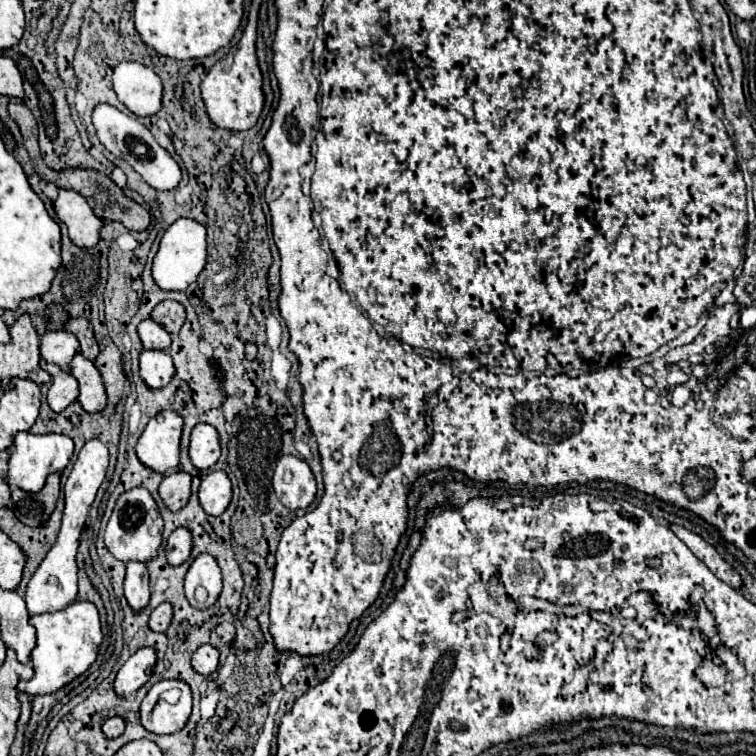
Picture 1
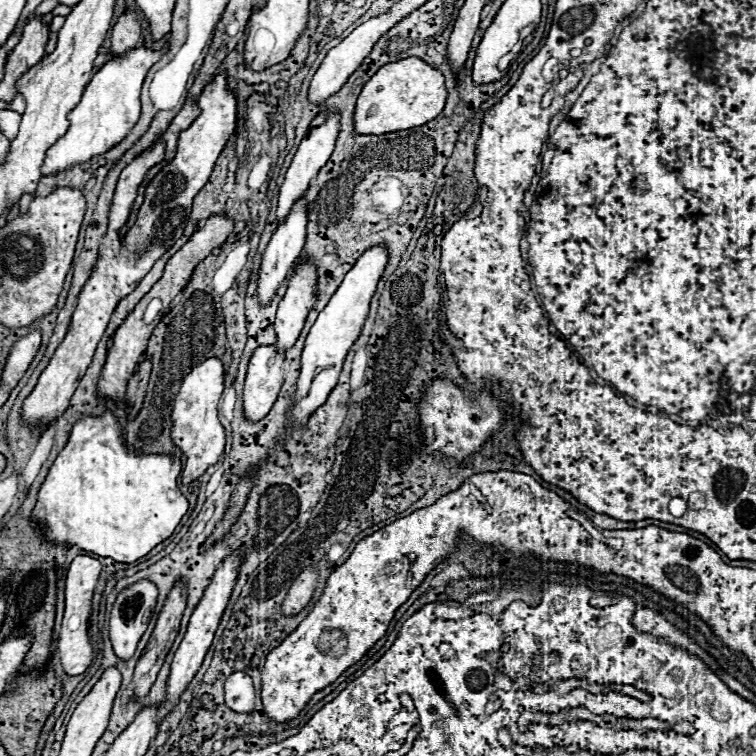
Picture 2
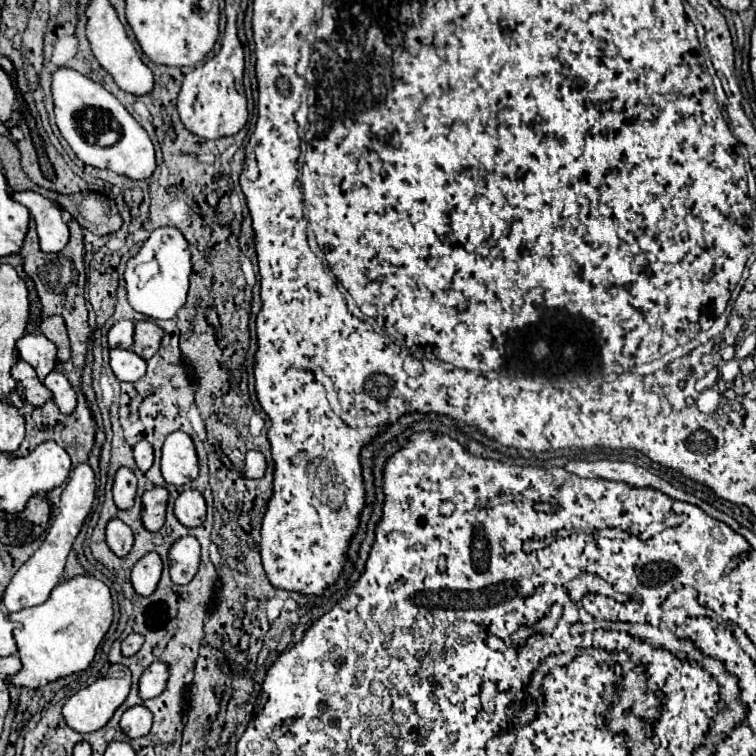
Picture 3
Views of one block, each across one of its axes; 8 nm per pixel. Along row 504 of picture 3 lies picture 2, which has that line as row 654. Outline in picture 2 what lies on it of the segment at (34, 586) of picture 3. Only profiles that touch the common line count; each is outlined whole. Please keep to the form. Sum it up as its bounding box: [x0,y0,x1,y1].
[58,556,102,676]

